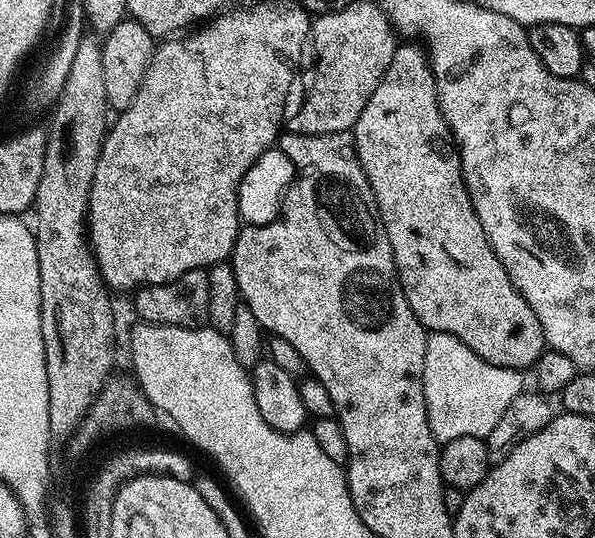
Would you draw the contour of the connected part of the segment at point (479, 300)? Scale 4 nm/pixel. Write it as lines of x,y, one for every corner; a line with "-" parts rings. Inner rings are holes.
405,42
395,50
395,54
391,58
391,66
387,66
387,74
383,74
379,86
375,86
371,98
367,98
367,106
363,106
363,114
359,114
359,122
355,122
351,131
357,157
367,174
367,182
375,194
379,222
385,227
385,233
391,242
401,289
407,298
407,306
413,311
415,318
419,318
421,325
429,332
442,332
459,338
459,342
463,342
463,346
475,350
475,354
479,354
479,358
483,358
489,364
518,370
532,369
540,356
547,351
543,326
539,326
539,318
535,318
535,310
531,310
531,306
527,306
523,294
519,294
519,290
511,282
503,262
499,262
499,258
475,214
475,206
471,206
471,198
467,194
467,186
463,182
463,174
461,173
461,159
457,157
457,145
453,143
453,137
449,135
449,127
437,101
433,65
429,63
426,49
420,43

